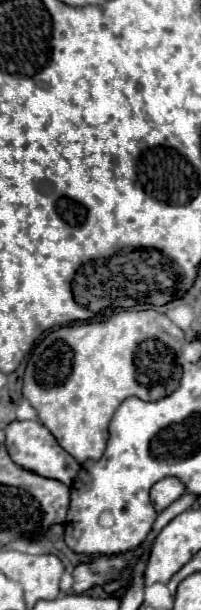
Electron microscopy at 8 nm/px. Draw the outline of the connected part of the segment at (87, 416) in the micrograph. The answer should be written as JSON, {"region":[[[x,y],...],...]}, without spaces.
{"region":[[[146,309],[146,311],[120,311],[116,315],[112,315],[110,319],[106,321],[88,321],[88,323],[74,323],[74,325],[66,325],[66,327],[58,327],[54,331],[50,331],[30,353],[30,359],[26,363],[26,373],[24,373],[24,397],[30,401],[30,405],[38,411],[38,417],[40,421],[52,431],[52,435],[56,435],[60,447],[64,447],[78,463],[84,463],[88,459],[100,459],[100,455],[104,453],[104,447],[106,447],[106,441],[108,441],[108,423],[114,415],[114,411],[118,409],[118,405],[130,397],[130,395],[136,395],[144,401],[152,401],[152,399],[160,399],[164,395],[170,395],[178,383],[180,383],[180,365],[176,363],[174,359],[174,353],[178,353],[184,345],[184,333],[178,325],[174,325],[164,313],[158,313],[154,309]]]}

